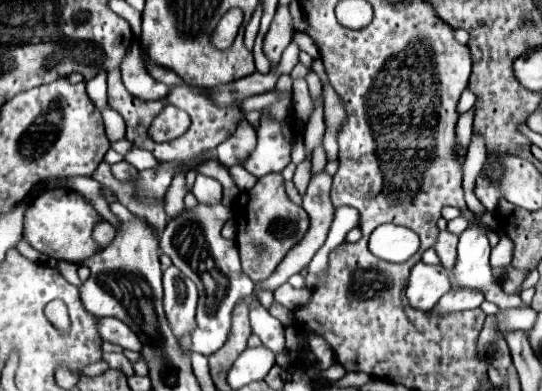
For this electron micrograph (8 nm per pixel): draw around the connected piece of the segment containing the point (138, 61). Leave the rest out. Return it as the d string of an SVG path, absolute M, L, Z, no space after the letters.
M133 44L121 62L121 78L125 88L139 100L163 100L171 88L157 82L145 68L138 44Z

